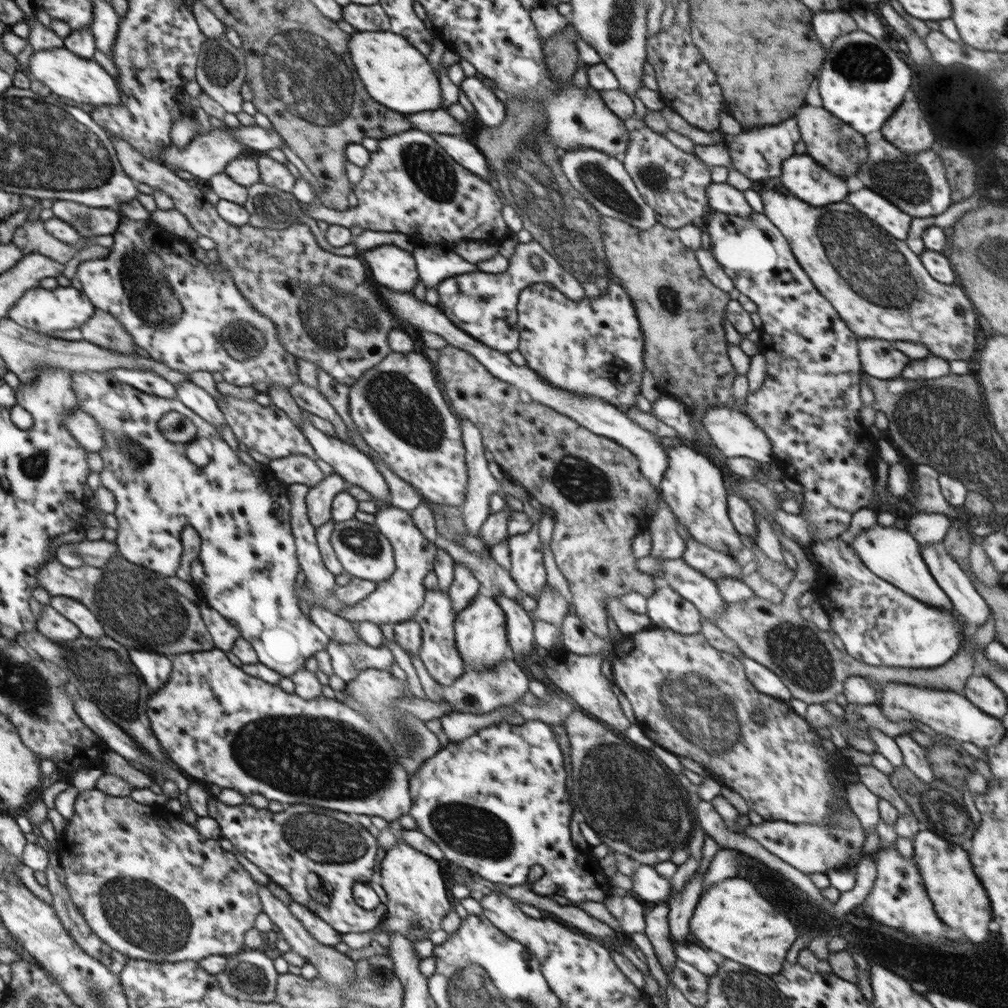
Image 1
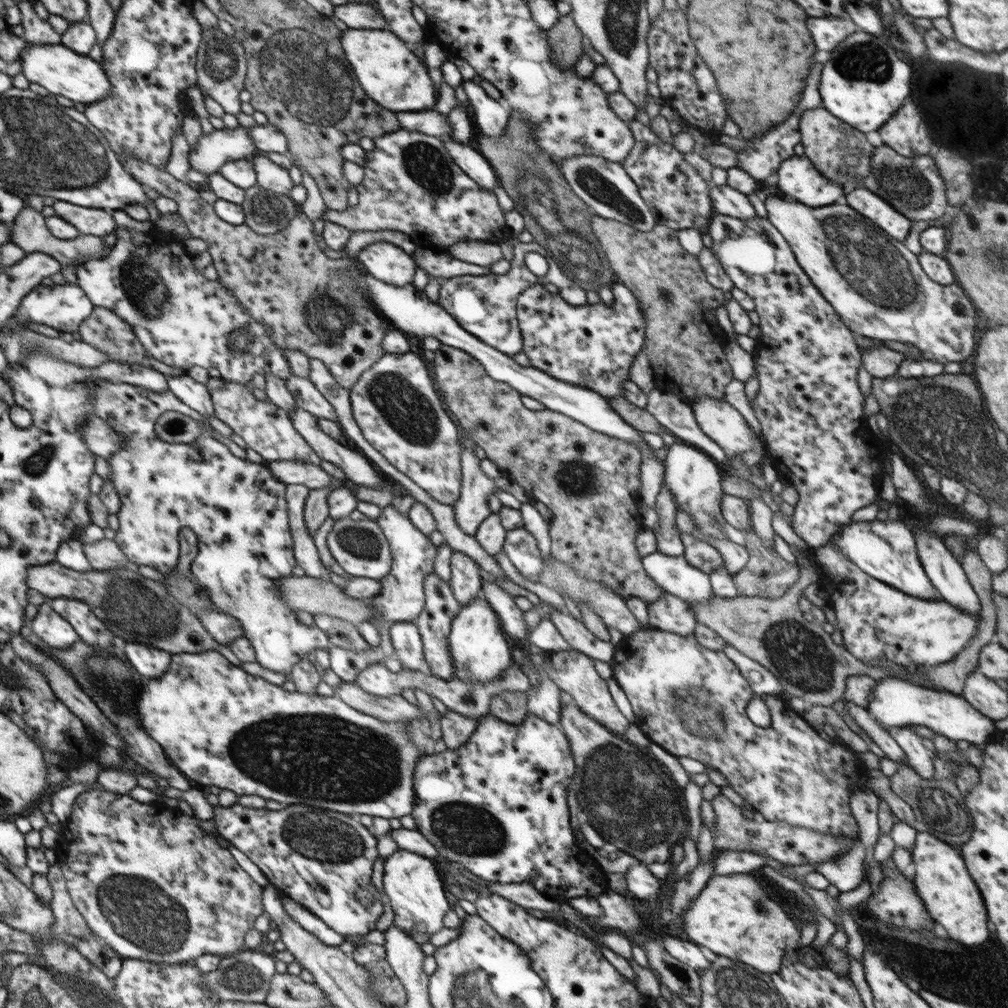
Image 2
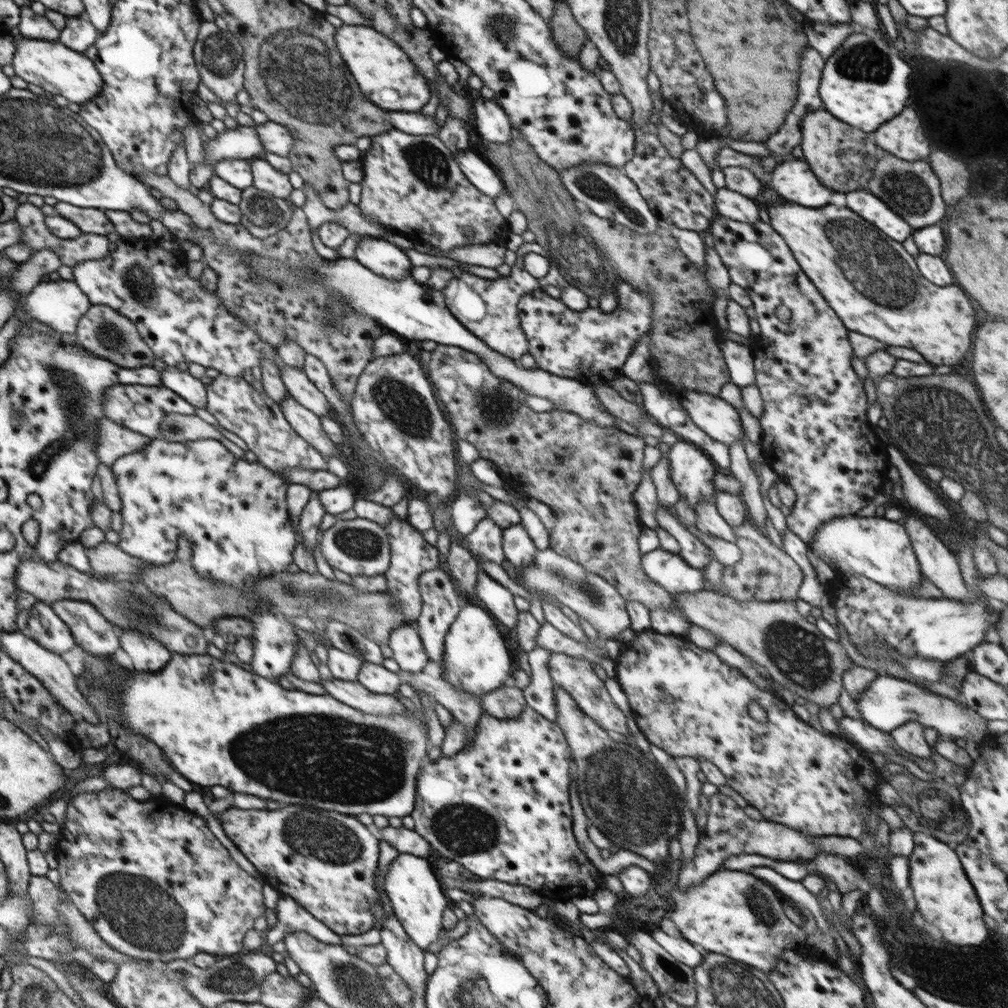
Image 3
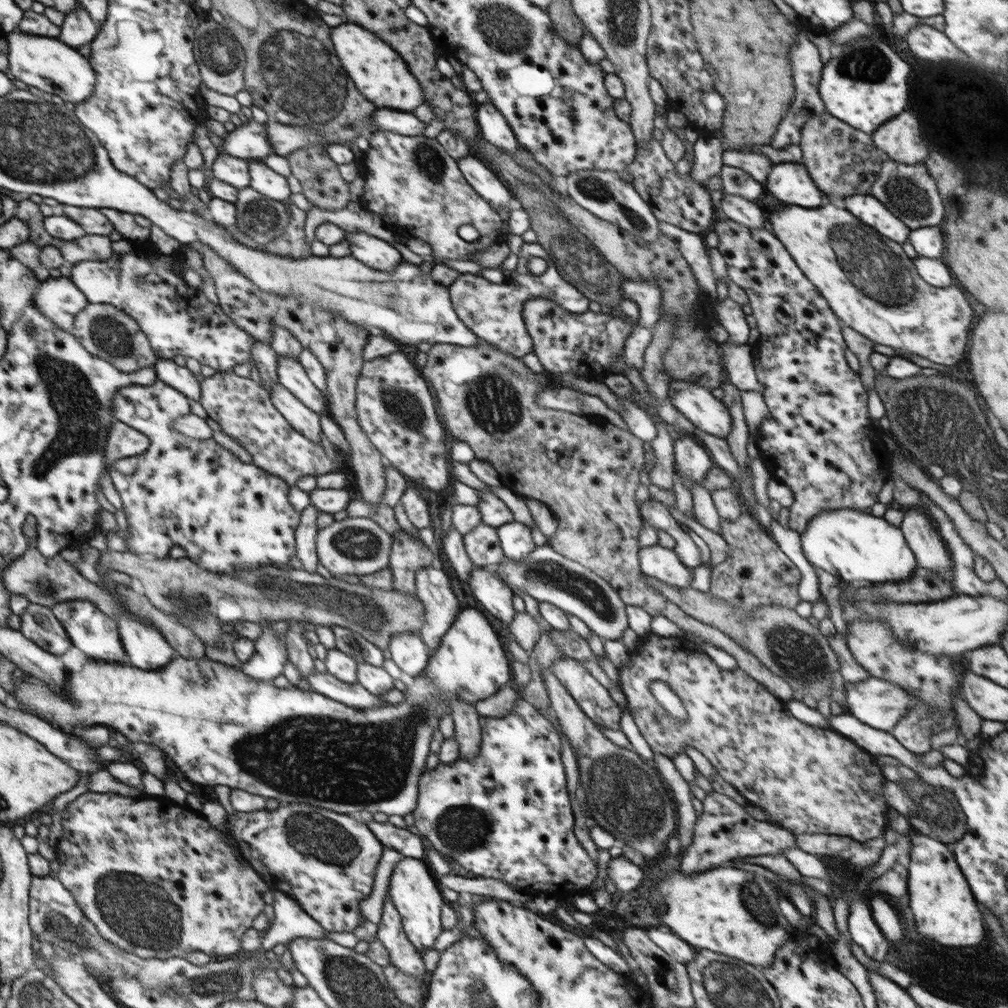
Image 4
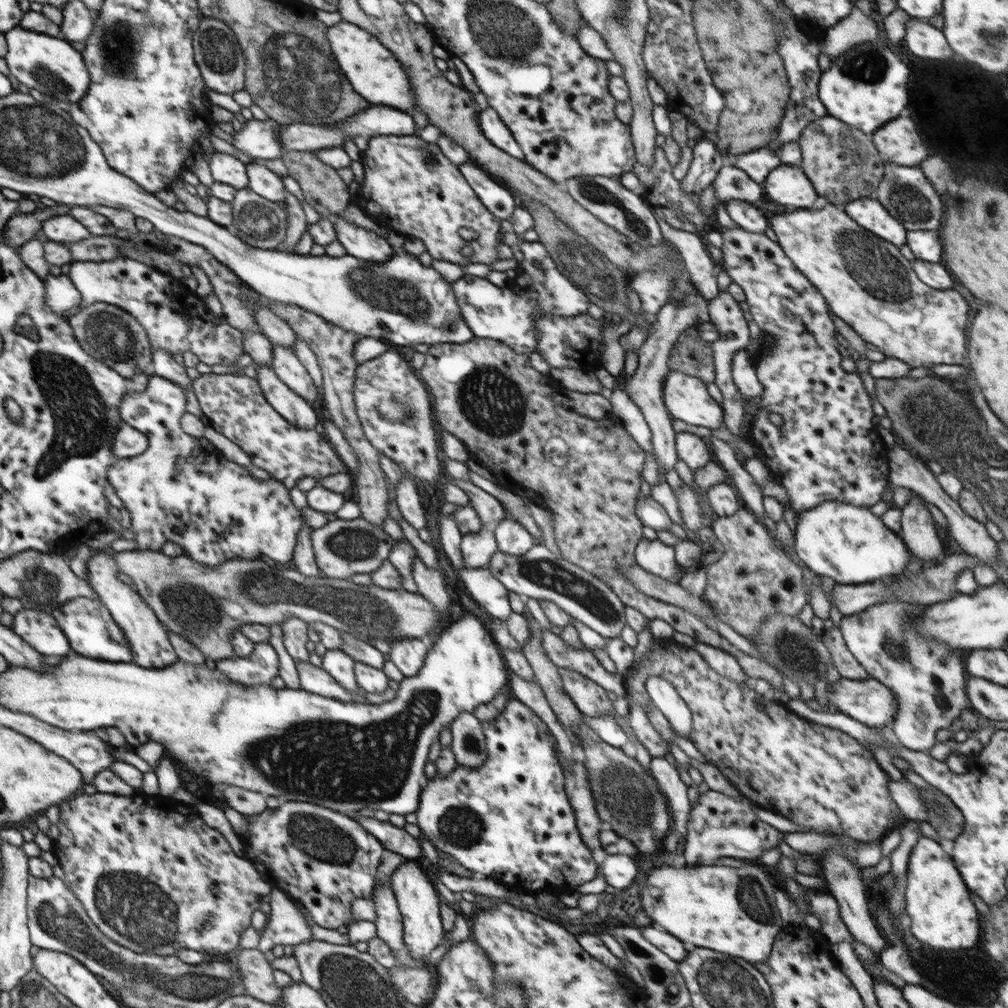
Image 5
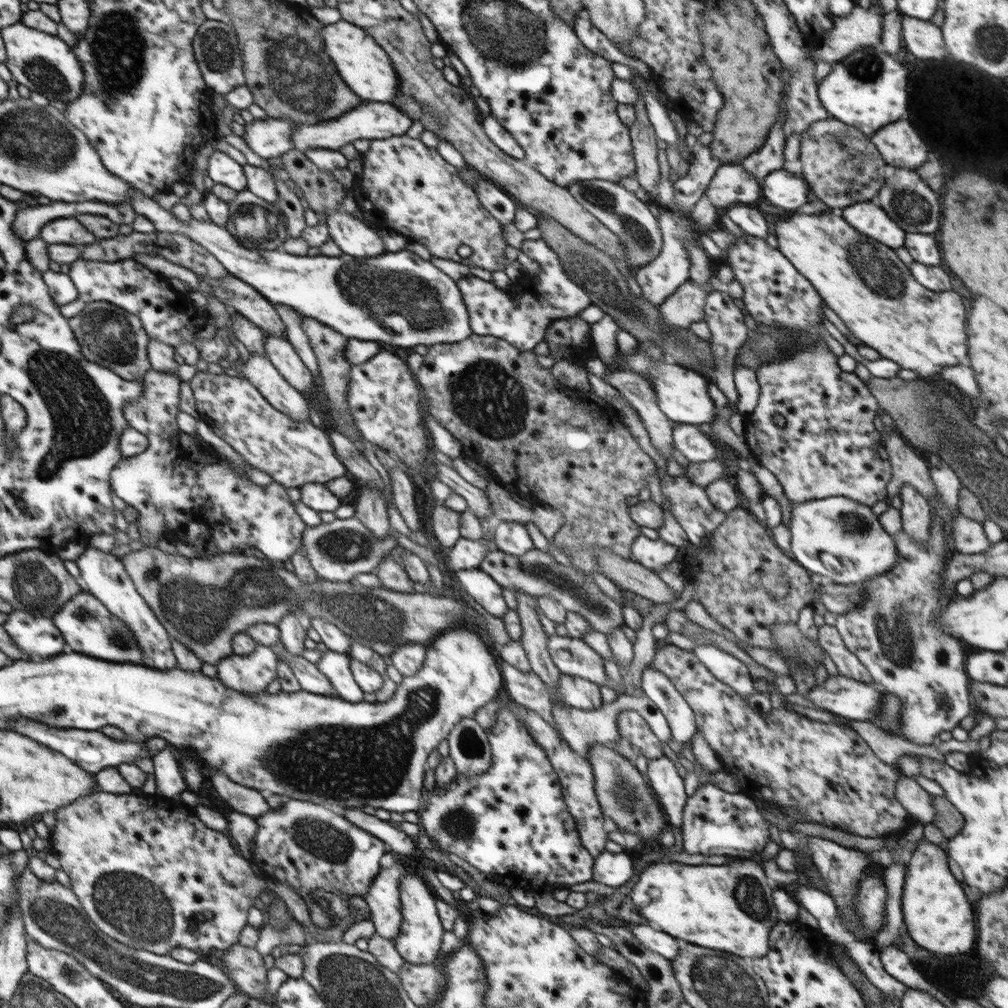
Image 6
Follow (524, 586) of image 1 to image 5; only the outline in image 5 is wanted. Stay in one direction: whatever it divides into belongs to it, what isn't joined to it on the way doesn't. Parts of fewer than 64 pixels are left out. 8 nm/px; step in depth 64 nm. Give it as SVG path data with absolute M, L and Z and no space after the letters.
M507 517L493 526L498 550L514 557L522 557L536 545L535 538L518 521Z

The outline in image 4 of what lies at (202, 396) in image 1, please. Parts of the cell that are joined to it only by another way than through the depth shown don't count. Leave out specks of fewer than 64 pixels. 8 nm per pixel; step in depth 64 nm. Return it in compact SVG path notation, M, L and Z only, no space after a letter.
M158 359L153 368L157 371L158 379L161 379L162 382L185 394L189 400L201 400L200 383L188 370L188 367L180 367L174 360Z

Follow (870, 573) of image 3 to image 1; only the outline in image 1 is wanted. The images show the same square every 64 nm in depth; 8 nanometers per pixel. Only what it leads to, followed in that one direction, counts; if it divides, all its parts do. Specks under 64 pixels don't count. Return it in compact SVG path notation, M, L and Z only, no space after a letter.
M877 523L876 526L857 534L851 542L848 542L848 546L858 554L862 564L878 578L890 582L890 585L896 586L899 590L926 605L954 612L955 606L950 602L950 598L944 594L944 590L934 582L926 562L922 560L921 547L906 529L897 524L883 527Z

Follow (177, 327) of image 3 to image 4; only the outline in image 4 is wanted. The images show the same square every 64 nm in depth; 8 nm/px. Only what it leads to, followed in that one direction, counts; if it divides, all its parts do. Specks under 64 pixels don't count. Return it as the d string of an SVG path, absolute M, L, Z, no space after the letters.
M137 249L130 254L114 253L110 260L75 263L70 279L90 304L110 304L131 316L147 336L157 359L194 358L225 373L238 364L254 363L250 347L255 338L239 329L200 289L187 285L183 273L176 270L174 261L172 267L159 267Z

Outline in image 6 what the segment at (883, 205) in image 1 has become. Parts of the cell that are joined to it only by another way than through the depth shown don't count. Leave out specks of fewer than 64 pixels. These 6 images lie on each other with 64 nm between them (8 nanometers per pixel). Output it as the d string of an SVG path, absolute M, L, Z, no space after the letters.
M856 202L853 206L848 206L842 210L842 218L848 221L859 233L866 234L866 236L874 238L875 241L881 242L891 249L904 246L905 230L902 230L897 222L890 220L888 214L879 205L876 206L872 202Z

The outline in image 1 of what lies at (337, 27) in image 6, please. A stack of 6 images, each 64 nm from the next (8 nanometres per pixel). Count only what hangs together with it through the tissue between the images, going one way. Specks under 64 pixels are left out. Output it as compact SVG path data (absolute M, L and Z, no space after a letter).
M356 31L351 34L348 46L357 74L375 102L404 115L442 109L439 79L434 76L427 56L405 38L390 31Z

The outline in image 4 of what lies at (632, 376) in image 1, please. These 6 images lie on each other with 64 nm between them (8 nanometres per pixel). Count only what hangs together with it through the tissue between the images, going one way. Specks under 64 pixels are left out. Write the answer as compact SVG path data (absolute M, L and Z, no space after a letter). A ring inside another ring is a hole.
M625 280L621 284L623 298L636 303L639 310L638 326L652 330L659 320L662 302L657 282ZM532 297L523 302L523 319L526 330L534 344L533 353L539 358L546 372L562 374L571 372L576 376L601 378L608 372L618 355L624 354L625 338L634 330L635 324L625 321L625 314L609 314L586 311L582 314L565 311L550 299Z

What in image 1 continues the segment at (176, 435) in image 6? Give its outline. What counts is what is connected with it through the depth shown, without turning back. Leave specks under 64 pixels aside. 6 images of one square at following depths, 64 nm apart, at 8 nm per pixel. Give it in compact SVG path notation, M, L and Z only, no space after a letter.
M73 371L72 387L75 394L77 394L77 408L82 409L84 412L93 416L99 426L101 426L103 439L105 445L100 452L102 457L104 468L99 472L102 485L108 488L112 494L116 497L116 510L115 516L118 522L116 547L121 553L123 558L126 558L128 562L138 564L138 566L145 567L164 575L164 577L176 576L176 570L180 566L180 560L182 558L182 540L180 534L184 530L185 526L192 526L196 529L200 538L200 554L196 556L192 565L192 585L200 595L200 604L208 605L213 610L216 610L221 616L228 619L230 624L234 625L238 631L240 631L241 638L249 641L257 652L259 662L272 668L274 672L278 672L282 677L286 676L290 678L299 668L304 665L307 658L315 656L318 651L327 648L327 644L331 640L328 636L322 632L314 622L310 621L310 618L306 618L300 610L298 604L298 598L294 594L294 583L297 582L297 576L300 572L300 564L296 556L296 543L291 527L291 502L288 498L288 487L286 483L280 482L271 471L265 467L262 469L256 469L256 467L250 467L246 465L236 452L222 439L221 433L216 432L215 426L210 426L210 436L195 436L194 441L202 444L203 449L207 452L209 462L205 466L197 466L194 462L191 462L186 456L187 443L170 442L161 432L158 426L158 421L170 411L176 411L180 414L186 415L198 428L204 428L206 422L200 418L195 412L192 412L185 403L180 402L177 398L170 400L169 398L160 398L158 396L146 394L137 387L130 386L128 383L122 382L120 379L114 380L114 378L106 378L103 374L96 374L94 371L82 372Z

